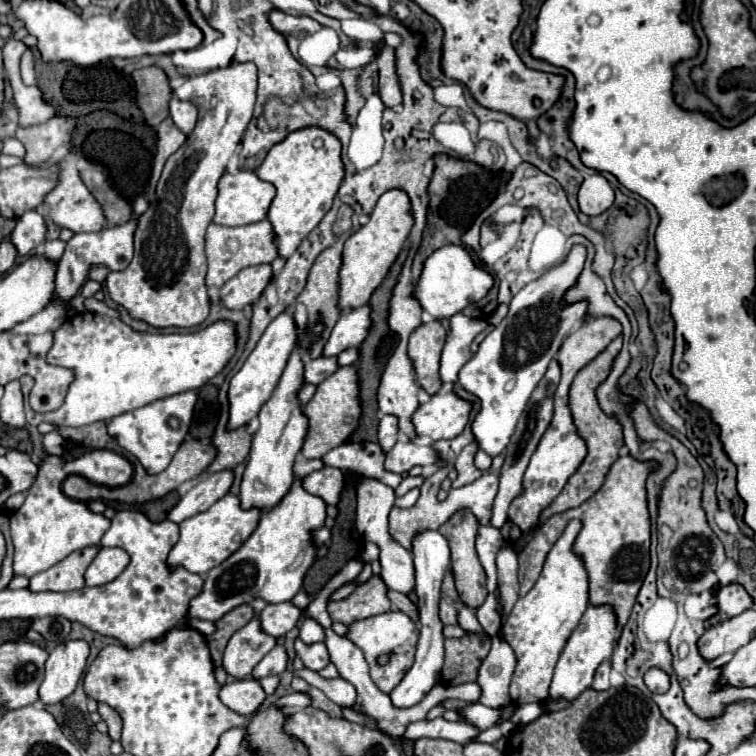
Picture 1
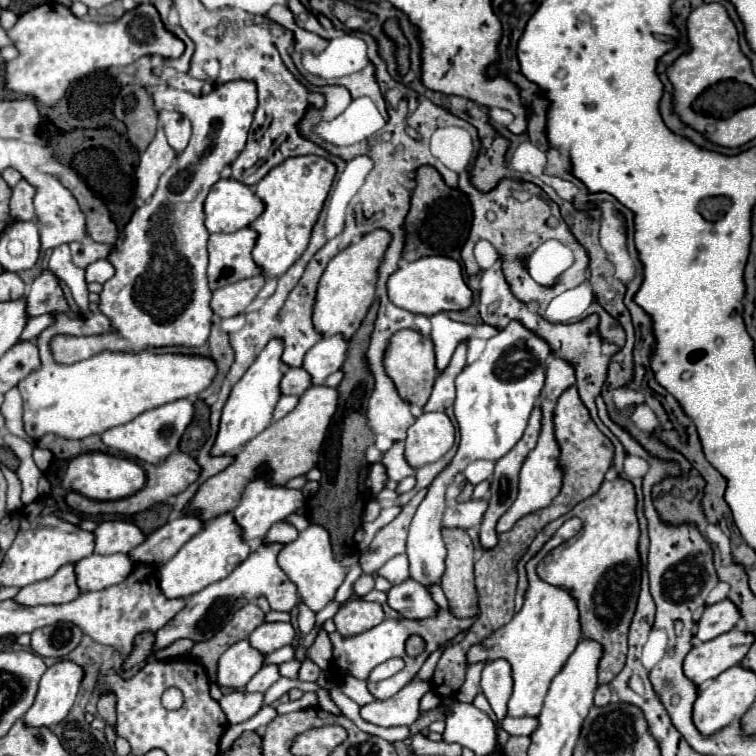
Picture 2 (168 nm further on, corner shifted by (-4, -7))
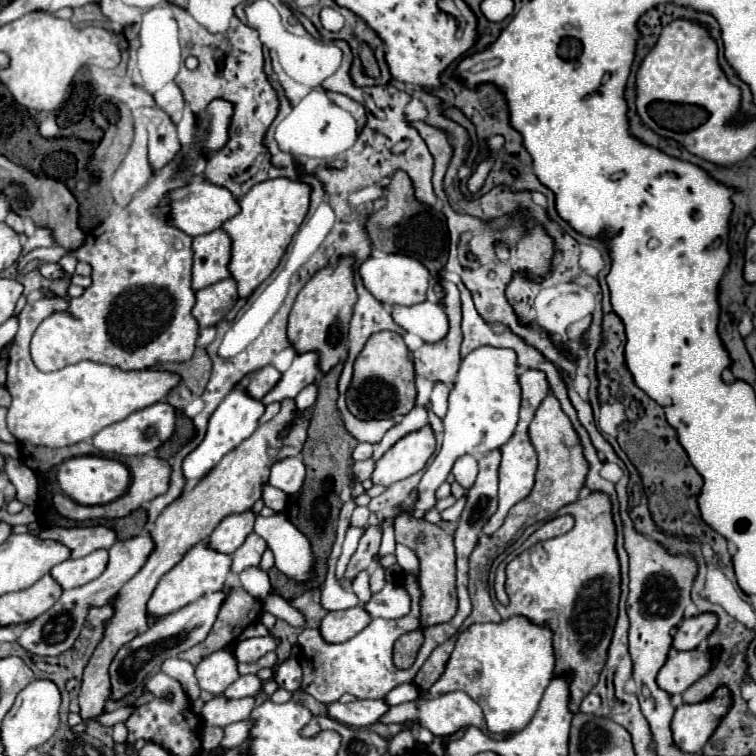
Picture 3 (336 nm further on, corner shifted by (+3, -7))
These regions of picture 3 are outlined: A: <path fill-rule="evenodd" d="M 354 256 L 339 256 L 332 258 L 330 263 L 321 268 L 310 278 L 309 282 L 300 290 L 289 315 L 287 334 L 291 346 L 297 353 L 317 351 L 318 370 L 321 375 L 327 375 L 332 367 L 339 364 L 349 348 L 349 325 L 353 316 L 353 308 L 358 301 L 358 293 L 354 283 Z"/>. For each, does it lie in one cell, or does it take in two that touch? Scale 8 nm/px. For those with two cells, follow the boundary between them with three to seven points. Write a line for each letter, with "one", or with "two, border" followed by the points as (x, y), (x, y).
A: one

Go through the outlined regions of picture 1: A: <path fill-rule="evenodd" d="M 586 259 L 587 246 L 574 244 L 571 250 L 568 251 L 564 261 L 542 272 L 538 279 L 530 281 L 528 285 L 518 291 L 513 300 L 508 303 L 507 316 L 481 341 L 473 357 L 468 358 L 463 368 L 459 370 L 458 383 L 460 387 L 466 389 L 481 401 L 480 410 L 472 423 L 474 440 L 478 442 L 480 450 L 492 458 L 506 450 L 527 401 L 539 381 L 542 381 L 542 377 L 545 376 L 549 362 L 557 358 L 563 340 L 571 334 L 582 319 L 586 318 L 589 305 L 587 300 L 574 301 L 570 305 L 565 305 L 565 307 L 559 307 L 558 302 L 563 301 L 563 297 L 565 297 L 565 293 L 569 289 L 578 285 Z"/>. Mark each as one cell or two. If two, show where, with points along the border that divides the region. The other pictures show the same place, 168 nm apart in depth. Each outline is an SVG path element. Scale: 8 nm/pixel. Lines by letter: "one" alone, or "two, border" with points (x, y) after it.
A: one

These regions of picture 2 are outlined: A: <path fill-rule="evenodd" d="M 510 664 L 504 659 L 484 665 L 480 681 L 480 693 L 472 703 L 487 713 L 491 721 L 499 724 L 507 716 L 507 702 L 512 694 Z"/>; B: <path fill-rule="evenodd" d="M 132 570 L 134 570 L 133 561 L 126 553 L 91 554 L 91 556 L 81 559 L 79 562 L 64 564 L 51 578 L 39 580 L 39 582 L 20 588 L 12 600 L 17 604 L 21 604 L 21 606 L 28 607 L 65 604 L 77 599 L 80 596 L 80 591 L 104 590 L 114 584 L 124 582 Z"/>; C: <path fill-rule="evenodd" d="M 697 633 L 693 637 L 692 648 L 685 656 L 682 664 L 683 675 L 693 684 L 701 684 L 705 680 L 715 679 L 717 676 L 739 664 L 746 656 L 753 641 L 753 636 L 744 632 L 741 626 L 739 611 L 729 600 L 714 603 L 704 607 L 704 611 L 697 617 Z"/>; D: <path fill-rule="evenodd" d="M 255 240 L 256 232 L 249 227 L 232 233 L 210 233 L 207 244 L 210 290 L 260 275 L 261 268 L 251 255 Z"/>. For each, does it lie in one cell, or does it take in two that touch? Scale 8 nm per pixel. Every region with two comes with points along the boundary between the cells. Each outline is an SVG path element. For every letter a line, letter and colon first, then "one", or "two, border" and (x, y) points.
A: two, border (480, 693), (483, 694), (499, 722)
B: two, border (74, 563), (75, 582), (80, 590)
C: two, border (738, 626), (706, 641), (694, 641)
D: one

